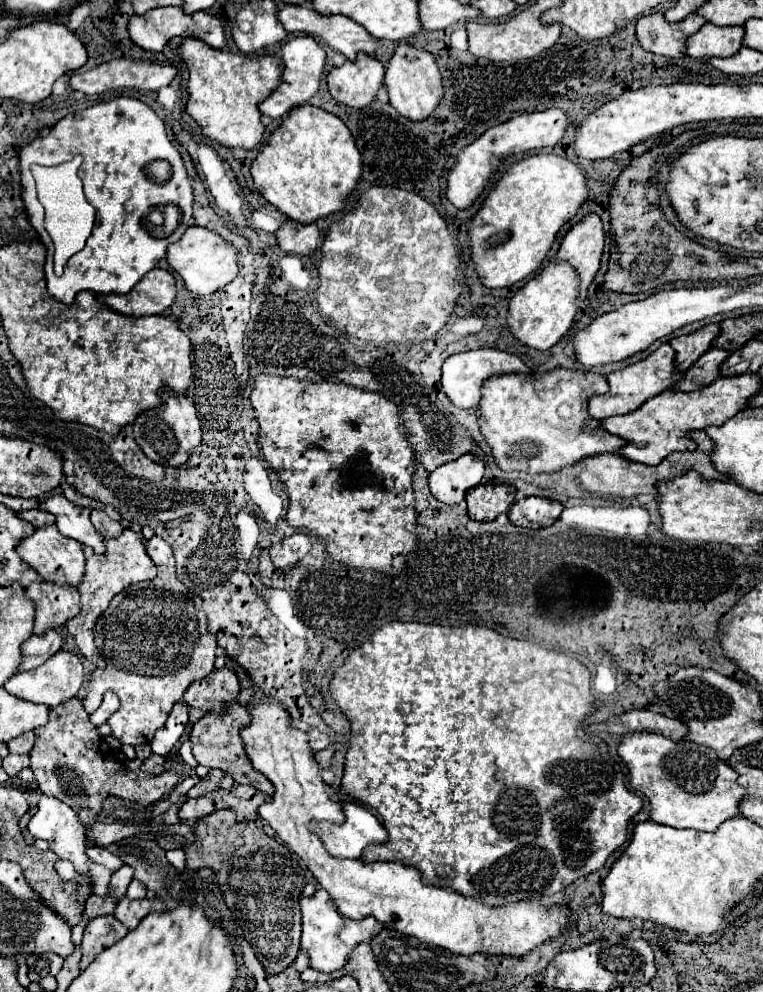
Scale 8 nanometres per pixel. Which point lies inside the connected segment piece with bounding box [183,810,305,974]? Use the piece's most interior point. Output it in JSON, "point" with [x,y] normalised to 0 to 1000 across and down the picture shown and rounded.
{"point":[342,888]}

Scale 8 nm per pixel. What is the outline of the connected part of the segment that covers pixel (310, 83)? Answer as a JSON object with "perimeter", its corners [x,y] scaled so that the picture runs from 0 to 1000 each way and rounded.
{"perimeter":[[[389,36],[389,38],[379,40],[371,46],[371,63],[374,63],[371,83],[368,83],[368,87],[347,103],[339,105],[339,111],[347,117],[353,117],[353,119],[371,119],[384,109],[402,105],[402,101],[408,97],[413,97],[413,93],[418,91],[418,83],[421,83],[421,77],[426,73],[426,60],[429,60],[429,54],[413,42],[413,38],[408,38],[408,36]]]}

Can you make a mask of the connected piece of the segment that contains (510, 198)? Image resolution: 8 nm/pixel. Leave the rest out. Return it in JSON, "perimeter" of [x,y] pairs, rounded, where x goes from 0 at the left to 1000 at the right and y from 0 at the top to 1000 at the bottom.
{"perimeter":[[[701,155],[672,165],[636,200],[615,226],[617,262],[638,290],[664,290],[699,276],[714,262],[730,234],[772,200],[767,173],[730,155]]]}

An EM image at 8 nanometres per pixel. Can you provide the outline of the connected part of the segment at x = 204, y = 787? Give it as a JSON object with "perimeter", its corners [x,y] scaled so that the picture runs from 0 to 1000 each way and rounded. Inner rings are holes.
{"perimeter":[[[277,774],[274,780],[269,784],[261,786],[261,790],[256,790],[250,796],[248,796],[248,804],[258,804],[258,802],[266,802],[271,798],[279,798],[284,794],[300,794],[305,792],[305,784],[298,782],[298,778],[287,778],[284,774]]]}

